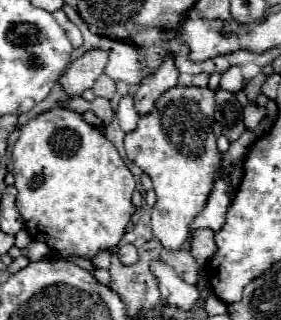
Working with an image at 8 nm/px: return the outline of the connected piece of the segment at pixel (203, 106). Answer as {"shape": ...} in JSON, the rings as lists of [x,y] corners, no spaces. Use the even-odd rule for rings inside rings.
{"shape":[[[229,67],[221,75],[219,89],[211,87],[173,87],[167,89],[155,103],[155,109],[139,115],[137,129],[125,135],[127,157],[153,181],[157,203],[151,209],[153,235],[165,249],[177,251],[189,233],[191,219],[203,209],[207,195],[219,177],[219,151],[215,135],[211,135],[215,93],[229,89],[231,93],[243,89],[241,67]]]}

